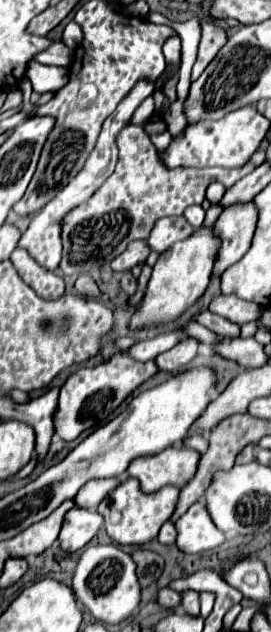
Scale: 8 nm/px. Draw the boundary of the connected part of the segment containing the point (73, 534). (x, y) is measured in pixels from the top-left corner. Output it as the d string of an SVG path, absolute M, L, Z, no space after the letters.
M81 507L71 509L65 517L63 529L59 533L63 551L73 553L73 551L79 551L81 547L85 547L97 535L101 525L103 525L103 517L99 513L91 513Z

